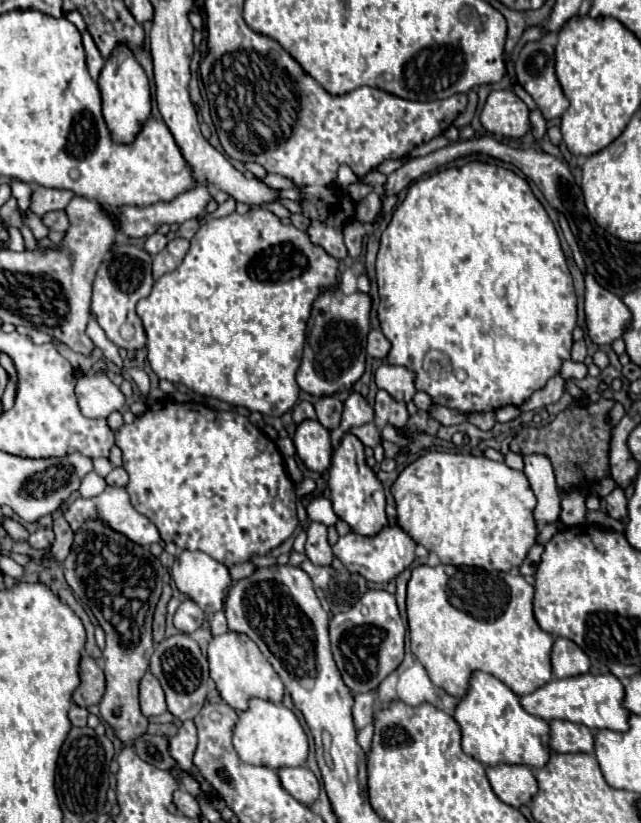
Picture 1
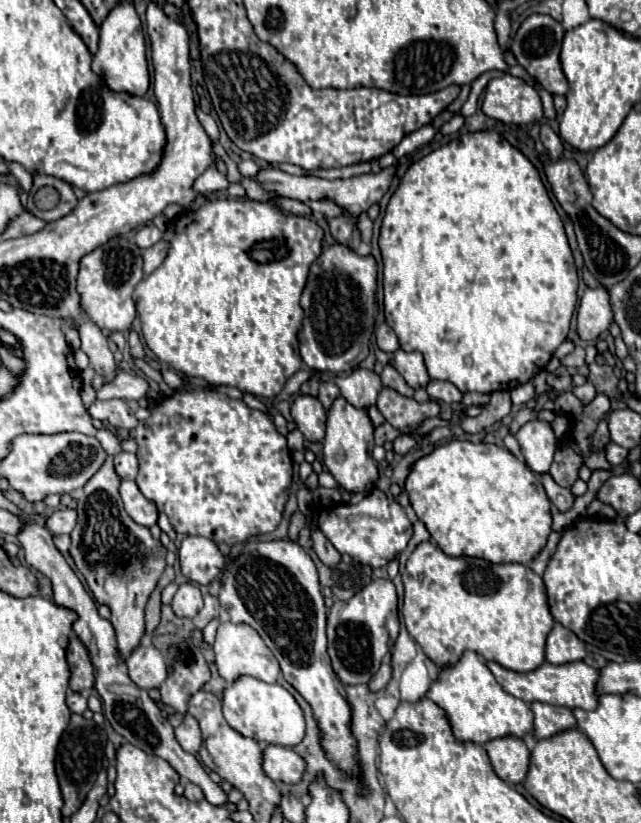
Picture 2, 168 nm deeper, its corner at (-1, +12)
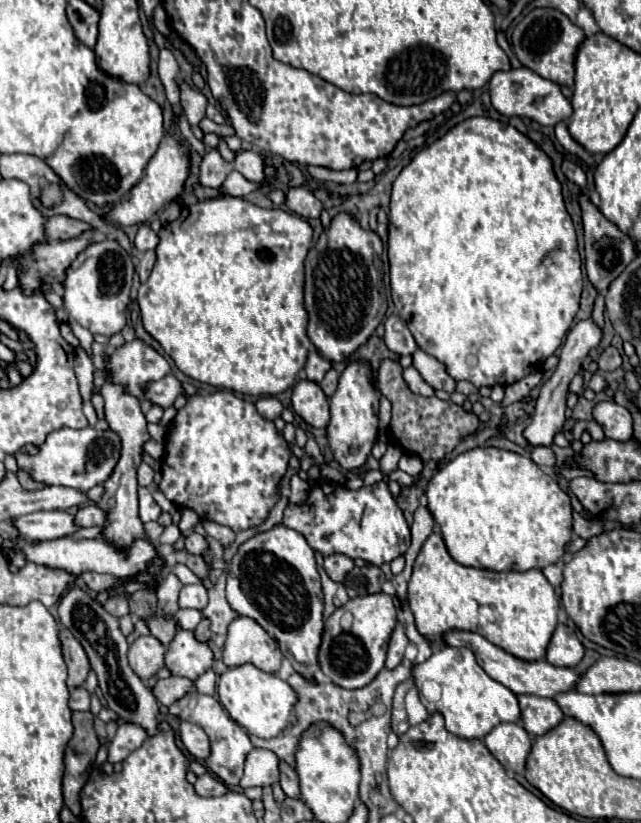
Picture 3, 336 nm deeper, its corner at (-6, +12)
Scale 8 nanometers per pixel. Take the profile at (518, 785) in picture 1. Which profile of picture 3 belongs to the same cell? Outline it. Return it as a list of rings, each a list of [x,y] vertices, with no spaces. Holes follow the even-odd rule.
[[[501,723],[485,739],[487,749],[505,767],[507,773],[523,773],[527,755],[531,751],[531,739],[523,725]]]

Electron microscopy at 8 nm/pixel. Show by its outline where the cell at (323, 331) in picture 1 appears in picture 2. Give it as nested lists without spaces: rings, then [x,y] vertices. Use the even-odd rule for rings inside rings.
[[[334,243],[322,251],[322,255],[310,265],[308,283],[304,287],[300,305],[304,309],[302,329],[298,333],[300,355],[304,363],[314,371],[352,371],[368,355],[368,341],[374,331],[374,313],[376,313],[376,261],[372,255],[360,257],[346,245]]]

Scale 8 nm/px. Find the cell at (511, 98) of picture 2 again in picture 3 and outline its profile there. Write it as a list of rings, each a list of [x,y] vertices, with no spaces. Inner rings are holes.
[[[509,69],[497,71],[489,81],[489,93],[493,107],[507,117],[529,117],[541,125],[555,125],[559,121],[567,121],[571,115],[571,103],[563,97],[557,83],[539,77],[531,69]]]

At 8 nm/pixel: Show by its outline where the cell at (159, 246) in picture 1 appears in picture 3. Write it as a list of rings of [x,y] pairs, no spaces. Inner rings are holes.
[[[141,225],[137,231],[137,237],[135,237],[135,247],[139,251],[149,251],[149,249],[155,249],[157,243],[159,243],[157,233],[149,225]]]

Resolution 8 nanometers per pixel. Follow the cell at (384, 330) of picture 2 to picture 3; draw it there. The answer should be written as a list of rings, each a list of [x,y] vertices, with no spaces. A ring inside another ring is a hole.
[[[391,315],[385,321],[383,341],[397,355],[411,355],[417,349],[417,343],[405,325],[405,319],[401,319],[399,315]]]

